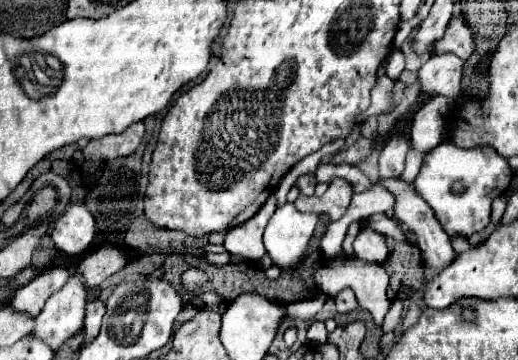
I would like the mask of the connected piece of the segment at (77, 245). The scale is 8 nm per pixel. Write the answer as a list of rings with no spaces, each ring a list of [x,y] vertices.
[[[71,204],[63,216],[53,222],[51,238],[57,250],[77,256],[85,252],[95,236],[95,220],[83,204]]]

